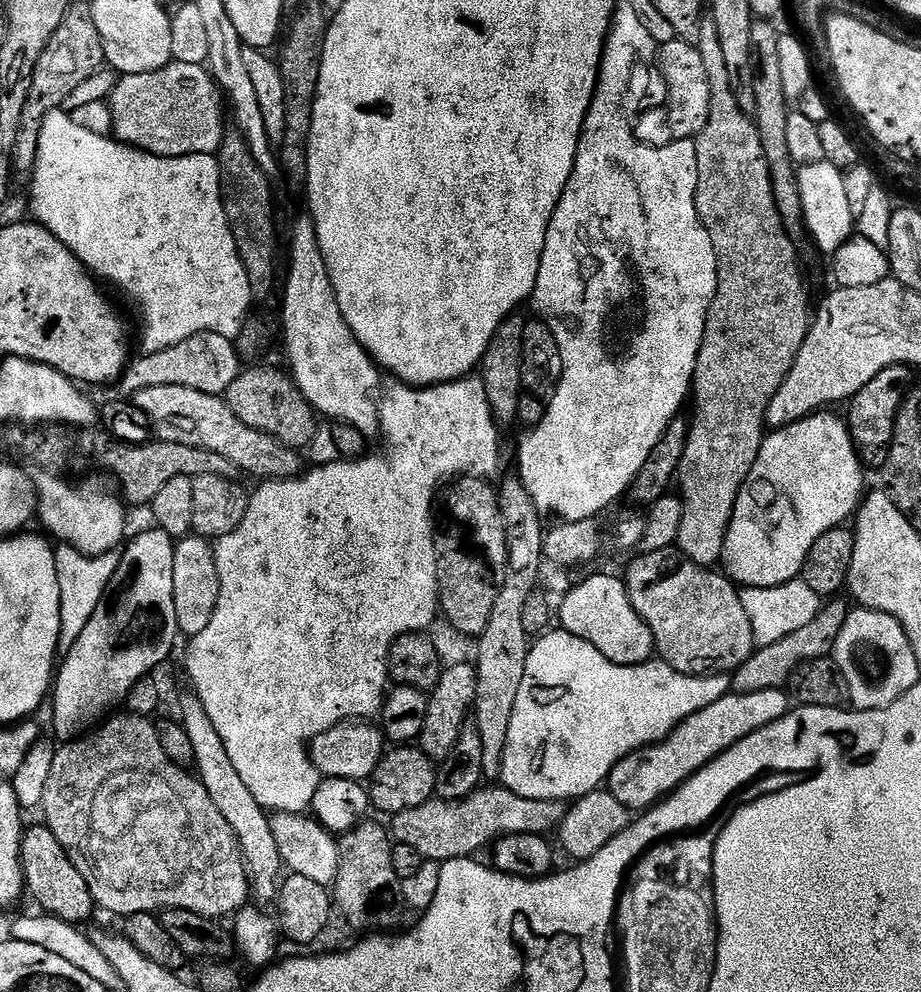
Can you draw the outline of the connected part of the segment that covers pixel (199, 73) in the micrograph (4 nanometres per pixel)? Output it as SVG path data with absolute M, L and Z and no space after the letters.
M173 62L162 70L150 74L130 74L120 76L112 91L112 128L115 139L131 148L140 148L155 156L189 156L190 154L219 153L220 143L224 141L226 108L222 103L222 93L216 87L212 73L202 64Z

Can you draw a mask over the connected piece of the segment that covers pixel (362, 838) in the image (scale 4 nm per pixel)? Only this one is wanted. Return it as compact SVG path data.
M361 822L339 837L341 864L334 883L334 904L344 920L360 934L384 934L400 920L400 879L394 874L393 839L380 824Z

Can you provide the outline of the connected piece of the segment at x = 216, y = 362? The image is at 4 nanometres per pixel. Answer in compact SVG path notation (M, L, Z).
M203 332L170 346L170 350L140 354L124 369L118 381L119 395L124 398L135 397L136 393L150 386L190 386L190 390L202 390L202 394L223 397L230 382L242 371L242 357L236 351L233 341L222 338L222 334Z

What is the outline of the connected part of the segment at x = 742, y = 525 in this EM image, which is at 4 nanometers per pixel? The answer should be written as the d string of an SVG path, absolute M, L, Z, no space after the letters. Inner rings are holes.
M828 410L813 412L811 416L804 416L790 426L765 435L758 458L738 494L720 555L723 571L733 584L744 588L777 588L788 584L803 573L814 542L818 542L822 534L855 517L860 501L866 495L866 468L856 456L847 423L830 413Z

